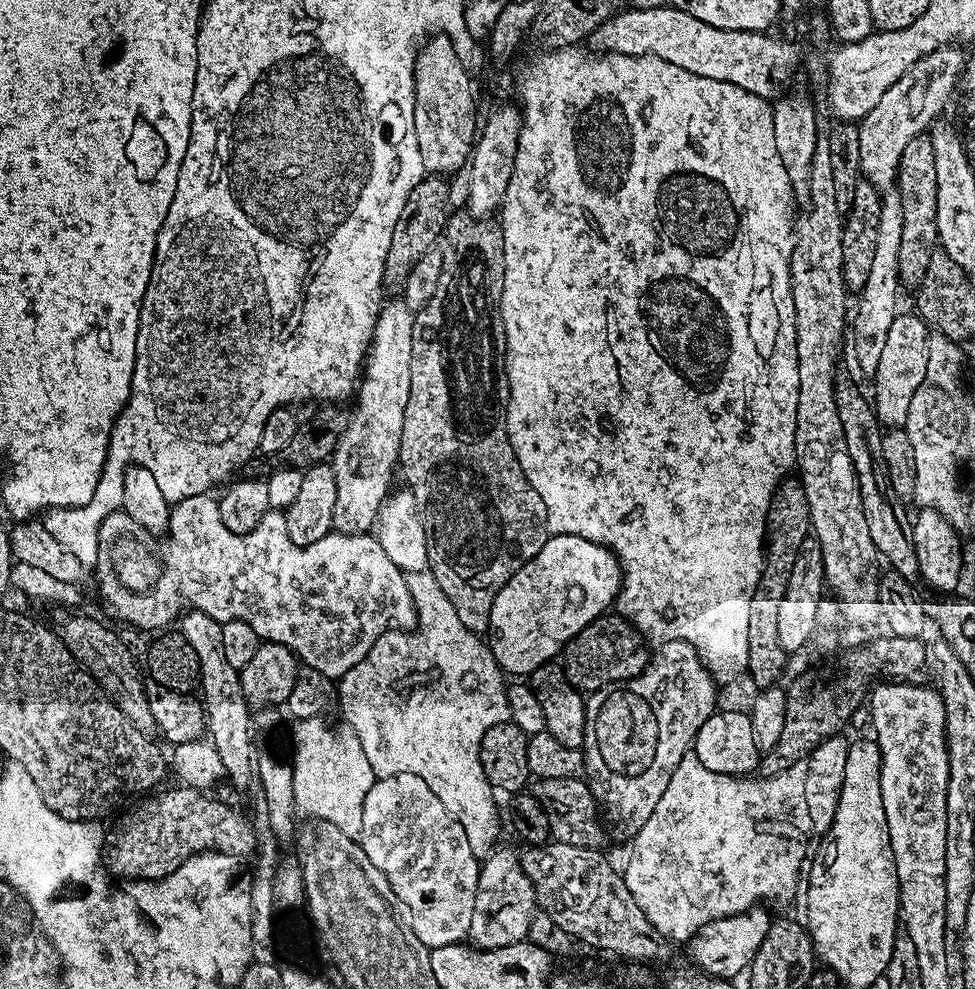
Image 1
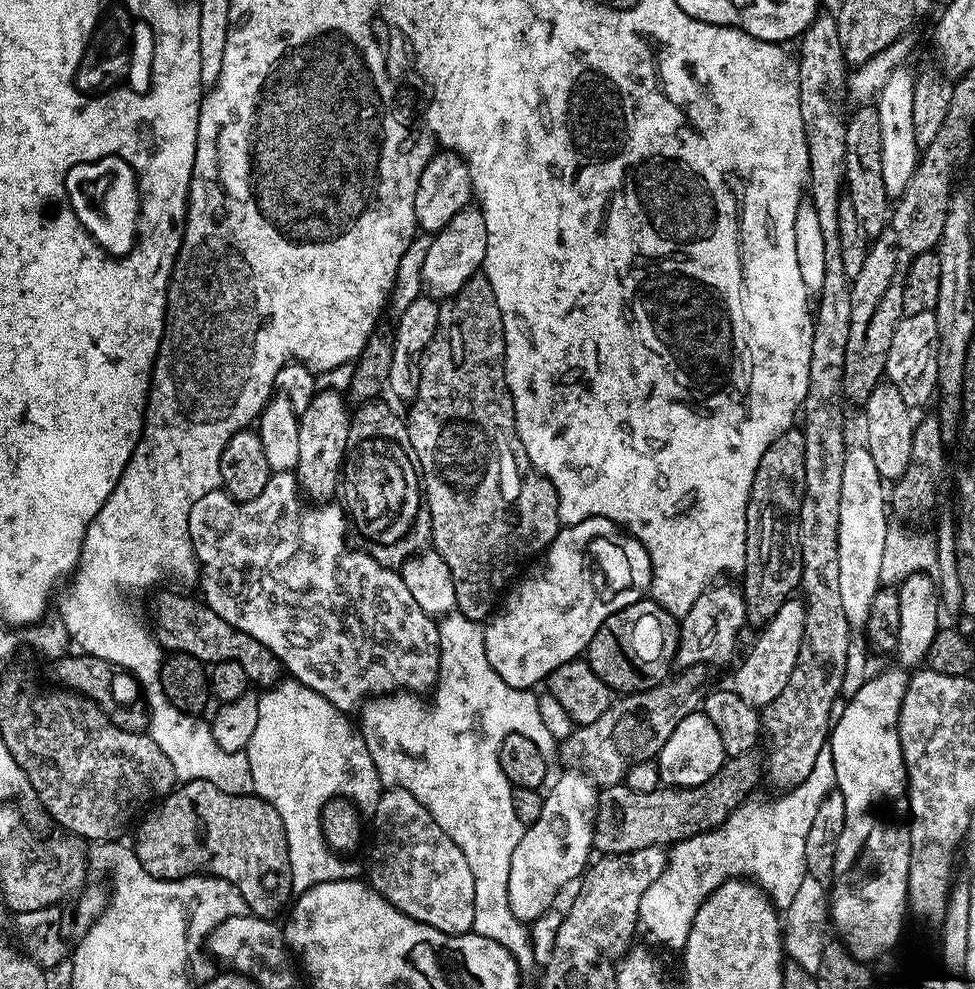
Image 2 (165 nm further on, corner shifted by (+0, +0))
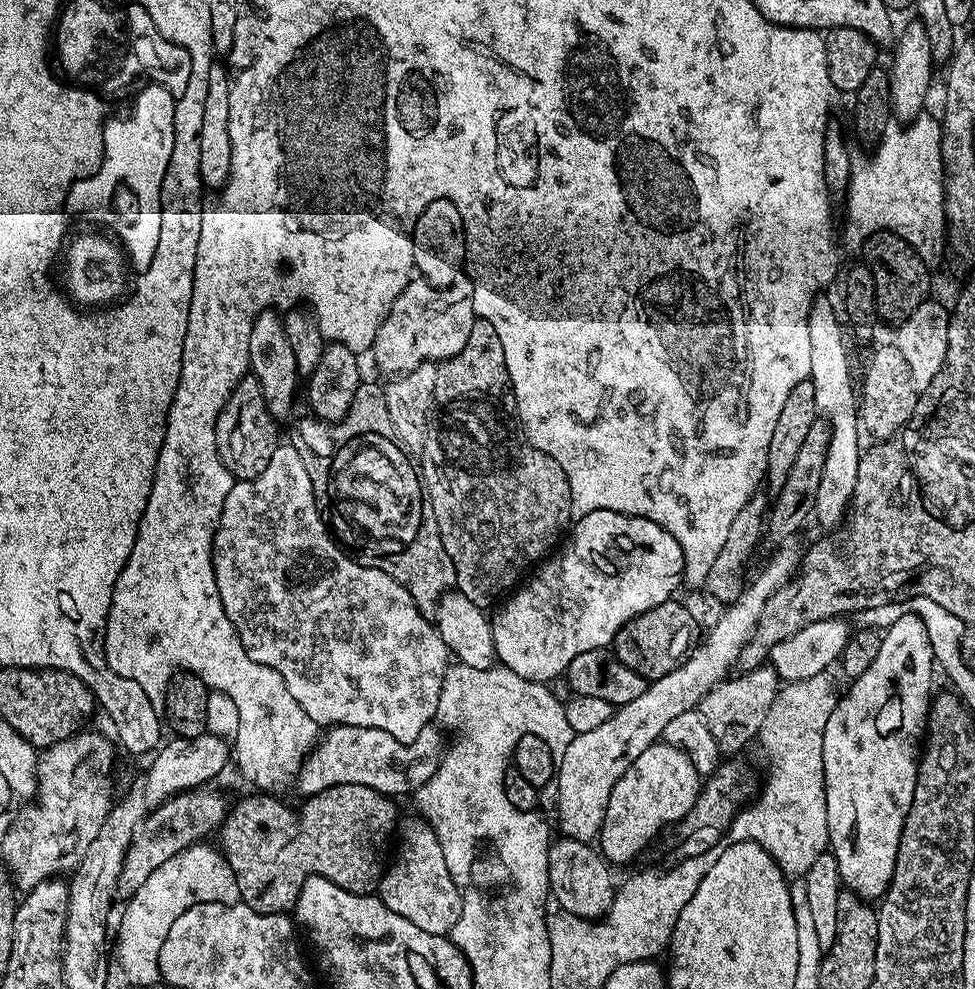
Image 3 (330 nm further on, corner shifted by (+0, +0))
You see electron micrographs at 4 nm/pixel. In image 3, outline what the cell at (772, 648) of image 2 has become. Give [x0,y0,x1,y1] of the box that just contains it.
[698,666,782,754]

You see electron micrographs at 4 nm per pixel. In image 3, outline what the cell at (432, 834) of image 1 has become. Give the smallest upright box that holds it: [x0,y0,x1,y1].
[378,819,462,936]

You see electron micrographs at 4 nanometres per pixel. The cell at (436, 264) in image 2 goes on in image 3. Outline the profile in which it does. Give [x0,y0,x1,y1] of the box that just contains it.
[370,278,477,378]

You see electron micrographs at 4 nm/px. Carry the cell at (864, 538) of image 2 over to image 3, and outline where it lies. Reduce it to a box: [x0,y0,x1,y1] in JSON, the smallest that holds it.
[808,295,862,528]

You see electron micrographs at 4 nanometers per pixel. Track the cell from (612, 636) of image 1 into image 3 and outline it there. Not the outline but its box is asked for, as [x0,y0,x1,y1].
[616,598,697,682]

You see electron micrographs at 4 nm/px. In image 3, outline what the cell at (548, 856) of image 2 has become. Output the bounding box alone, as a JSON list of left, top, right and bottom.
[556,544,802,842]

